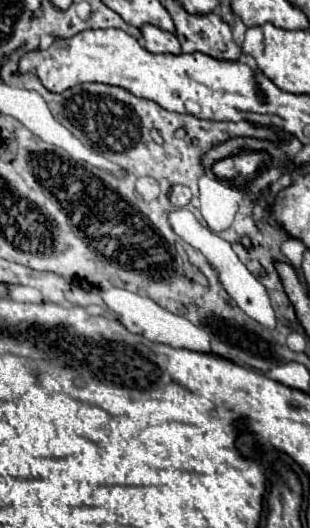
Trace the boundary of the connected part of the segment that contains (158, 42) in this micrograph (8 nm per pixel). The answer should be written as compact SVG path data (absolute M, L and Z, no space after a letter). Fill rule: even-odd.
M143 25L141 27L145 49L151 53L181 53L179 39L173 33L167 33L155 25Z

